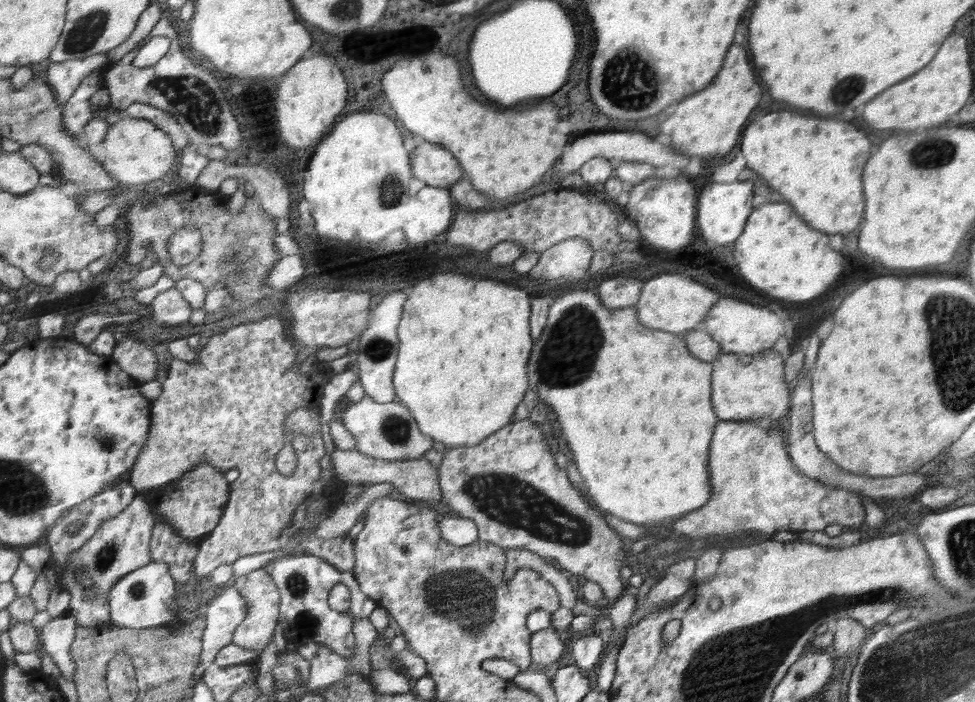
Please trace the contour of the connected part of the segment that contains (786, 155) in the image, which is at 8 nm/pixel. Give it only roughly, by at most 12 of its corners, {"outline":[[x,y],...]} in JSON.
{"outline":[[772,112],[748,124],[747,166],[820,232],[864,214],[864,132]]}

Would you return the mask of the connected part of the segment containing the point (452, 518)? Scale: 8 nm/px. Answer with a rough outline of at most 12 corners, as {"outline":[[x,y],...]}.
{"outline":[[441,510],[440,534],[450,544],[478,540],[474,521]]}

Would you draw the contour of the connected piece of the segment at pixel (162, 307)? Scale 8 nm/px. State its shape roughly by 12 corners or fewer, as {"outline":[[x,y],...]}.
{"outline":[[174,287],[150,305],[154,320],[187,325],[193,310]]}

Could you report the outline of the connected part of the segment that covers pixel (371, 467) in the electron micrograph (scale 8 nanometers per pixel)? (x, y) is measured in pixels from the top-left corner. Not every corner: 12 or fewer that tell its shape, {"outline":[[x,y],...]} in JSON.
{"outline":[[346,448],[331,456],[348,486],[392,483],[404,499],[442,502],[428,460],[384,461]]}

